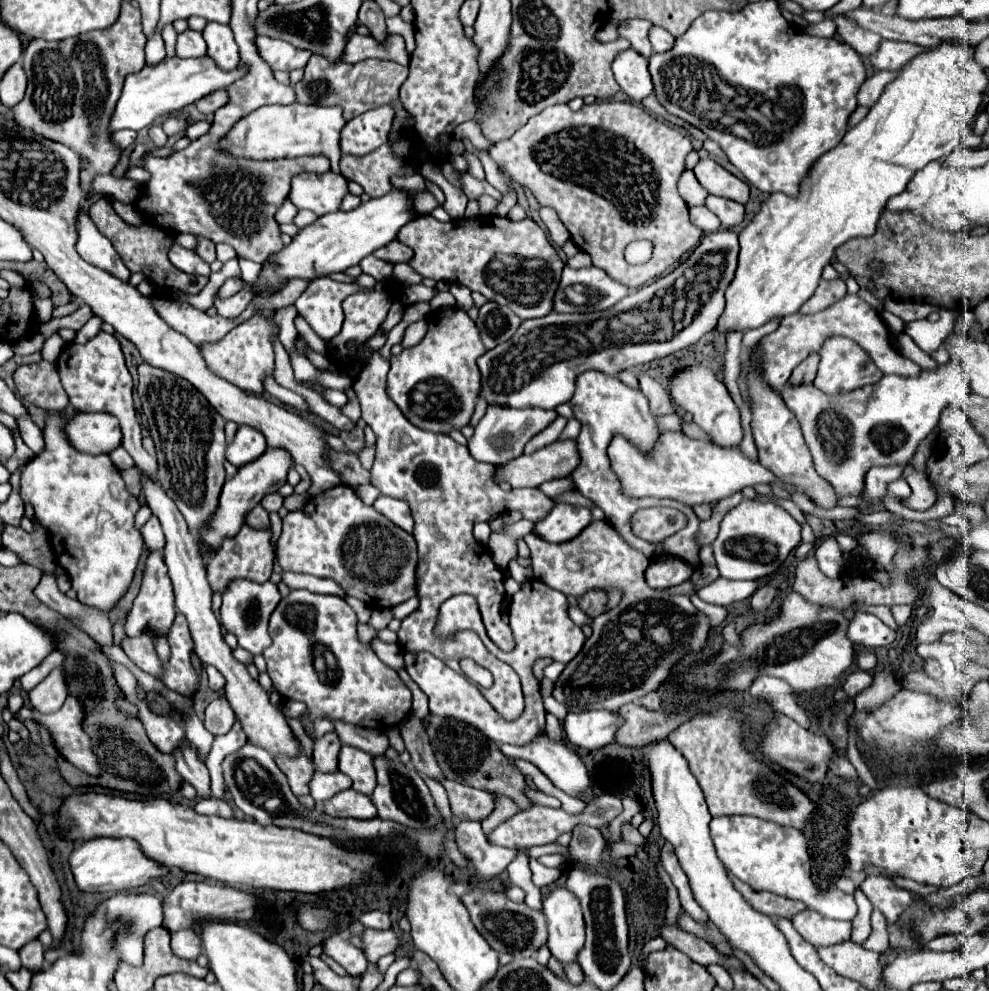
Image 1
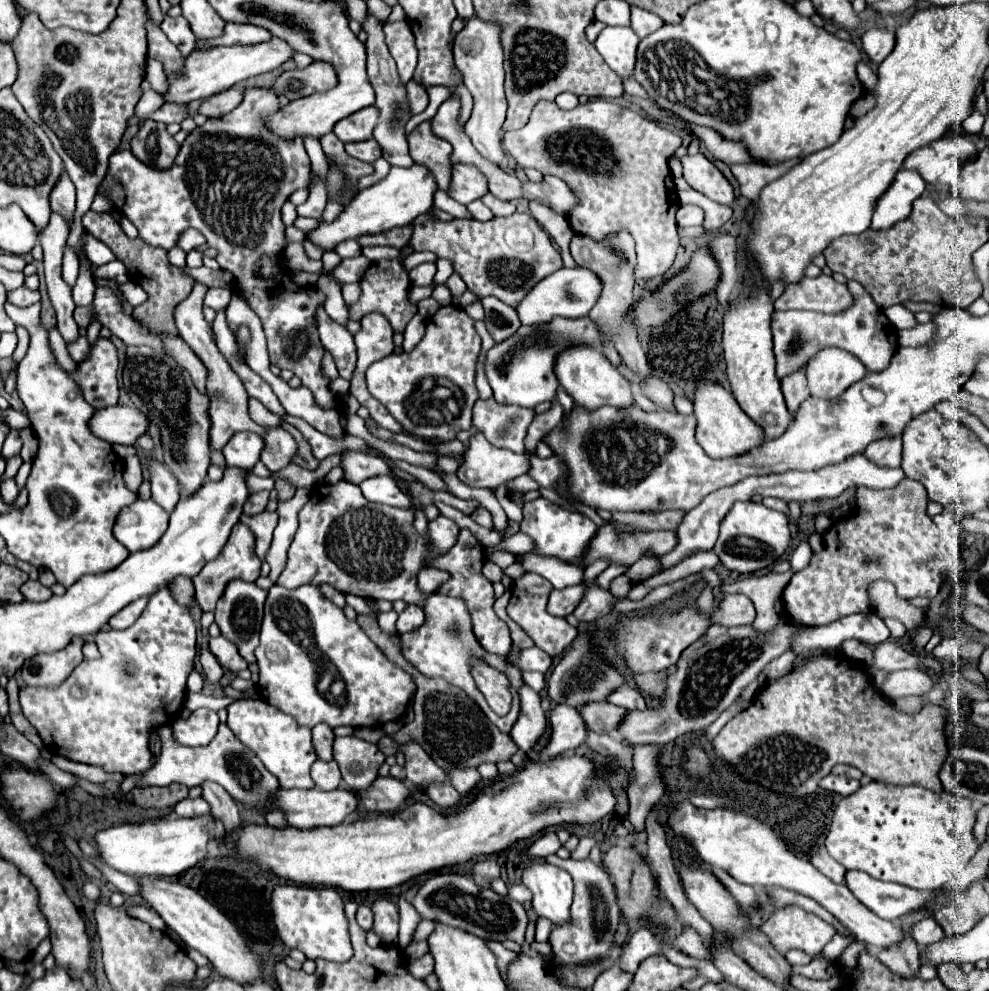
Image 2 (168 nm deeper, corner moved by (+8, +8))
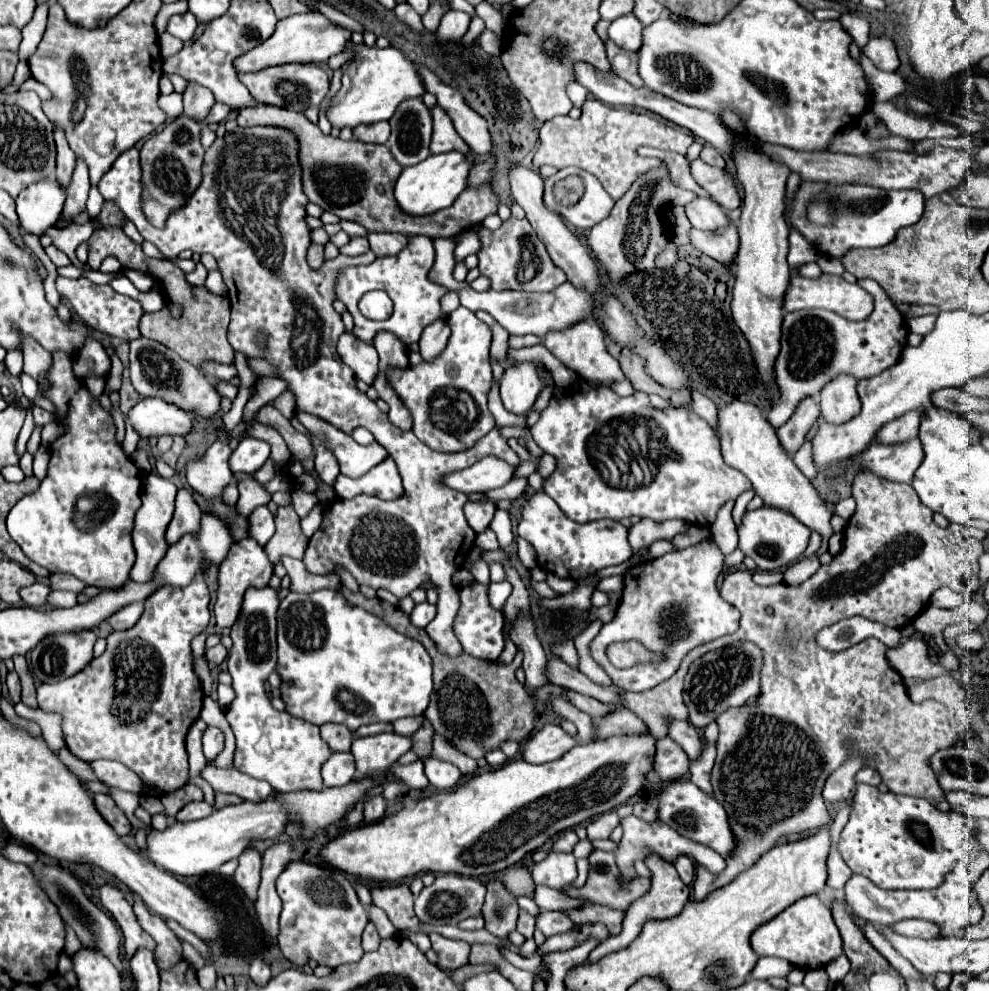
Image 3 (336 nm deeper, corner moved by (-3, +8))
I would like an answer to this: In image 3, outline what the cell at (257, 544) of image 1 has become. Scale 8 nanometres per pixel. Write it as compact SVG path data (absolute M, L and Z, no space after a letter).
M249 538L235 542L227 554L227 558L219 566L219 594L215 602L215 620L219 628L231 628L239 616L243 594L247 588L265 588L269 578L273 576L273 564L267 560L265 550Z

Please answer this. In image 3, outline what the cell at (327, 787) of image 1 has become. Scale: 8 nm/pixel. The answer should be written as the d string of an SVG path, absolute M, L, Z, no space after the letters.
M333 752L323 764L323 784L325 786L345 786L355 776L355 760L351 752Z

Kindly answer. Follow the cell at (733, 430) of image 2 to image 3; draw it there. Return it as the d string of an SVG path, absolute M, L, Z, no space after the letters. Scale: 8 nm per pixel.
M733 400L731 404L719 410L719 434L721 434L721 452L725 462L741 470L751 480L753 490L763 498L763 504L793 514L809 530L819 532L825 546L825 542L833 534L833 528L829 524L833 512L823 502L811 480L793 464L793 458L781 448L775 430L767 424L761 412L753 404L743 404L739 400Z

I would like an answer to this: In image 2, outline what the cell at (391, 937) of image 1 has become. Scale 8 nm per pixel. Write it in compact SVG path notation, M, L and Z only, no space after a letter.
M378 900L372 904L374 910L374 926L376 936L382 938L384 944L398 944L398 906L388 900Z

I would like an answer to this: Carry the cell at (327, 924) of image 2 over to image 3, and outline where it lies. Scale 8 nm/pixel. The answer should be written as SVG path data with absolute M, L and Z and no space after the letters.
M291 860L275 886L283 900L279 948L291 964L305 966L309 960L317 960L317 964L337 968L361 960L361 934L369 918L345 872L333 866Z

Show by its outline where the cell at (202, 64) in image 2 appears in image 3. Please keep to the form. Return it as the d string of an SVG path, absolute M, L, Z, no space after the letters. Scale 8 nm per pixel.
M307 12L307 14L289 16L289 18L283 18L277 22L277 28L269 40L265 40L263 44L253 48L251 52L239 56L235 60L235 70L237 72L257 72L257 70L277 66L277 64L327 62L331 56L343 52L349 40L351 40L351 30L331 22L321 12Z

